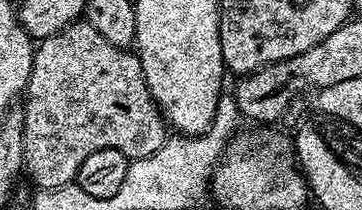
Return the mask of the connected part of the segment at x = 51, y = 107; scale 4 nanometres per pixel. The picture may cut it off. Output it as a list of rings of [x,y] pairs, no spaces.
[[[85,22],[70,24],[67,28],[60,30],[59,33],[52,34],[51,37],[41,41],[35,47],[34,65],[32,66],[30,80],[26,83],[25,100],[24,154],[26,155],[26,163],[24,172],[27,177],[30,175],[38,183],[37,187],[42,190],[63,188],[66,184],[71,183],[77,177],[80,166],[84,166],[84,158],[88,158],[88,154],[96,154],[96,150],[115,148],[120,150],[120,154],[124,154],[127,160],[139,160],[140,158],[148,158],[148,154],[156,154],[156,150],[160,150],[160,146],[164,146],[164,142],[168,138],[168,125],[162,111],[158,108],[158,103],[150,97],[150,91],[144,78],[144,70],[137,55],[133,51],[117,48],[112,42],[108,42],[108,38],[104,38],[104,34],[100,34],[100,30],[96,30],[92,25]]]

